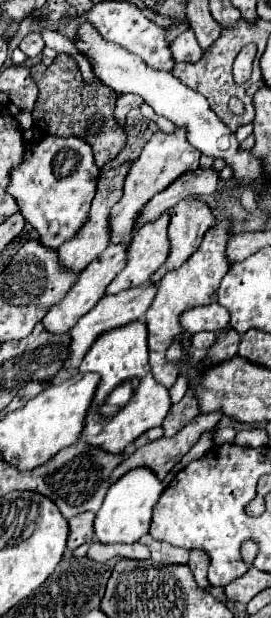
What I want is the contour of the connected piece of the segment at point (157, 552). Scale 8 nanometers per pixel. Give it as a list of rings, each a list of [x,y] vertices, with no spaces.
[[[145,534],[141,540],[141,544],[145,544],[151,550],[151,560],[153,562],[163,562],[163,564],[187,564],[189,560],[189,552],[185,548],[177,548],[171,546],[167,542],[159,542],[155,538],[151,538],[149,534]]]

